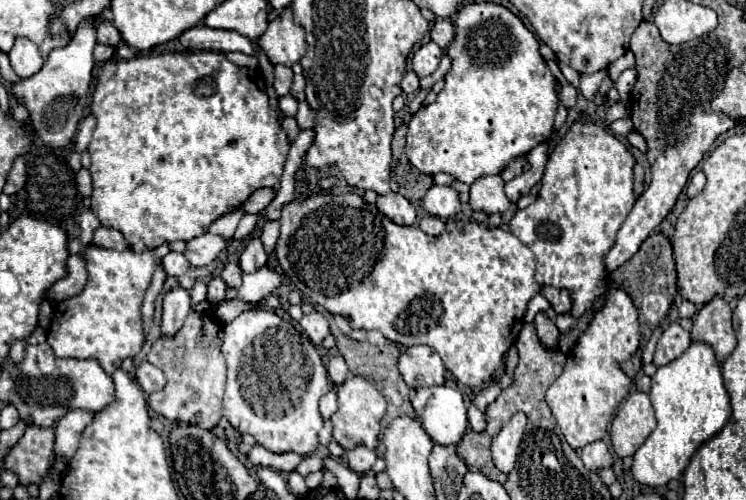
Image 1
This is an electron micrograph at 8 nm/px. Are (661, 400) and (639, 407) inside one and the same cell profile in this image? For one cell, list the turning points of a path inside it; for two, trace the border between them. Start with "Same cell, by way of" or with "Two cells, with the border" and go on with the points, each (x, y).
Two cells, with the border (633, 457), (636, 450), (642, 446), (646, 438), (650, 436), (657, 426), (654, 407), (652, 406), (649, 393)

